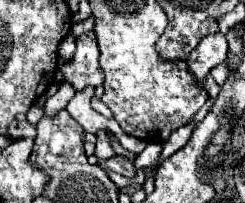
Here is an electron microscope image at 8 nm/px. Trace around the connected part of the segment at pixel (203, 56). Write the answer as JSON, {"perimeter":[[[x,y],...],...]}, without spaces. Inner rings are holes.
{"perimeter":[[[220,32],[202,38],[202,44],[186,60],[188,70],[196,78],[196,86],[204,88],[204,80],[206,80],[210,68],[216,66],[218,62],[224,62],[226,54],[228,54],[228,44]]]}

